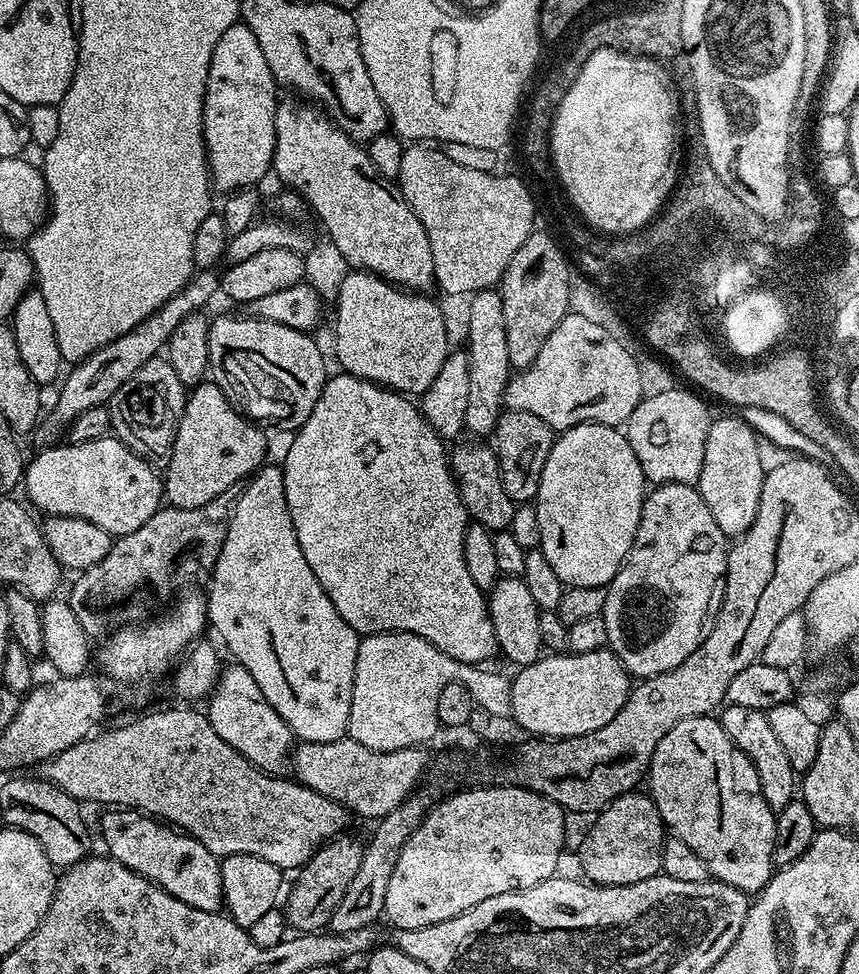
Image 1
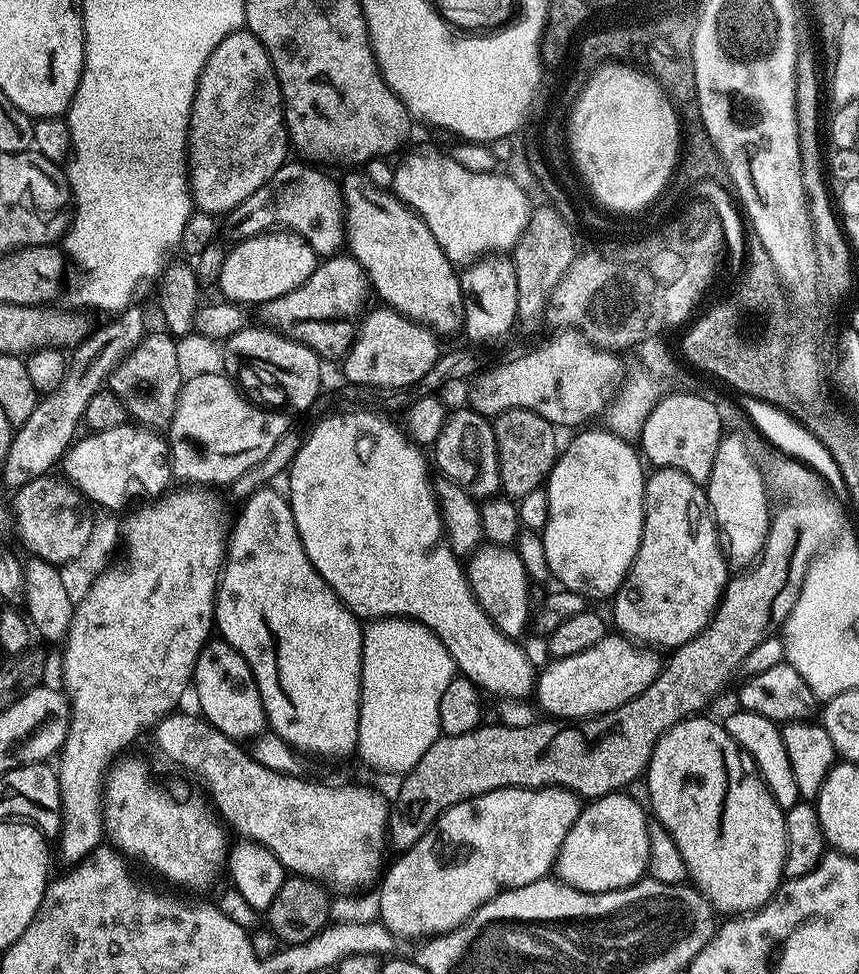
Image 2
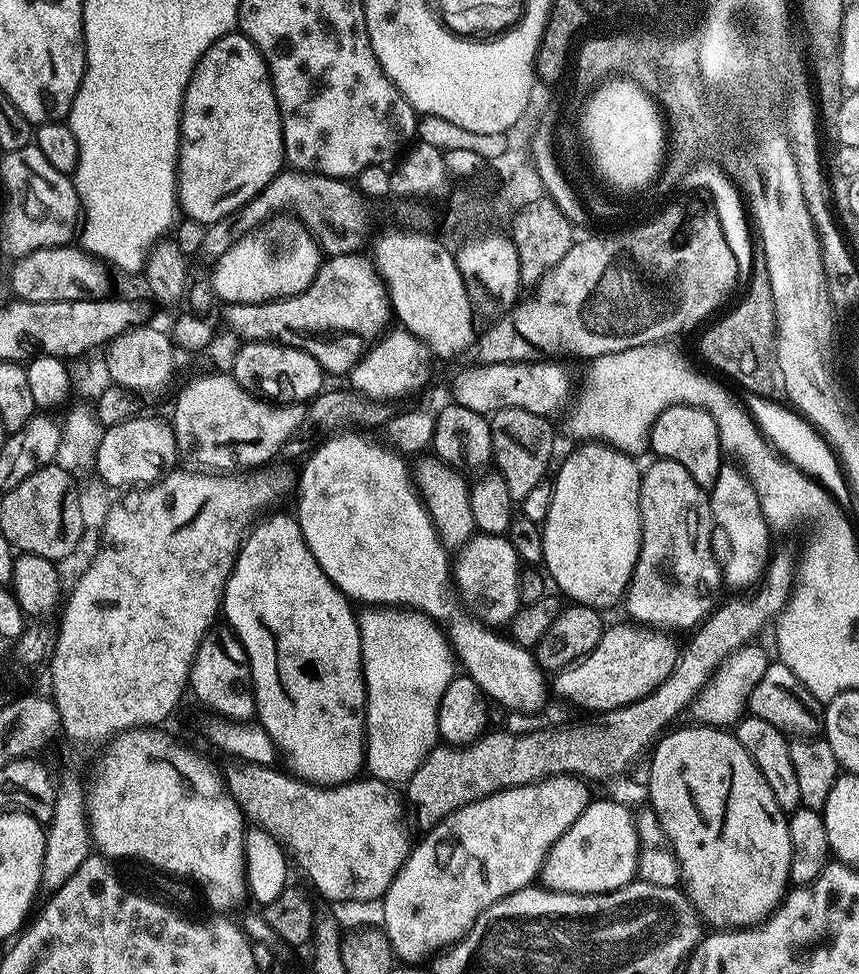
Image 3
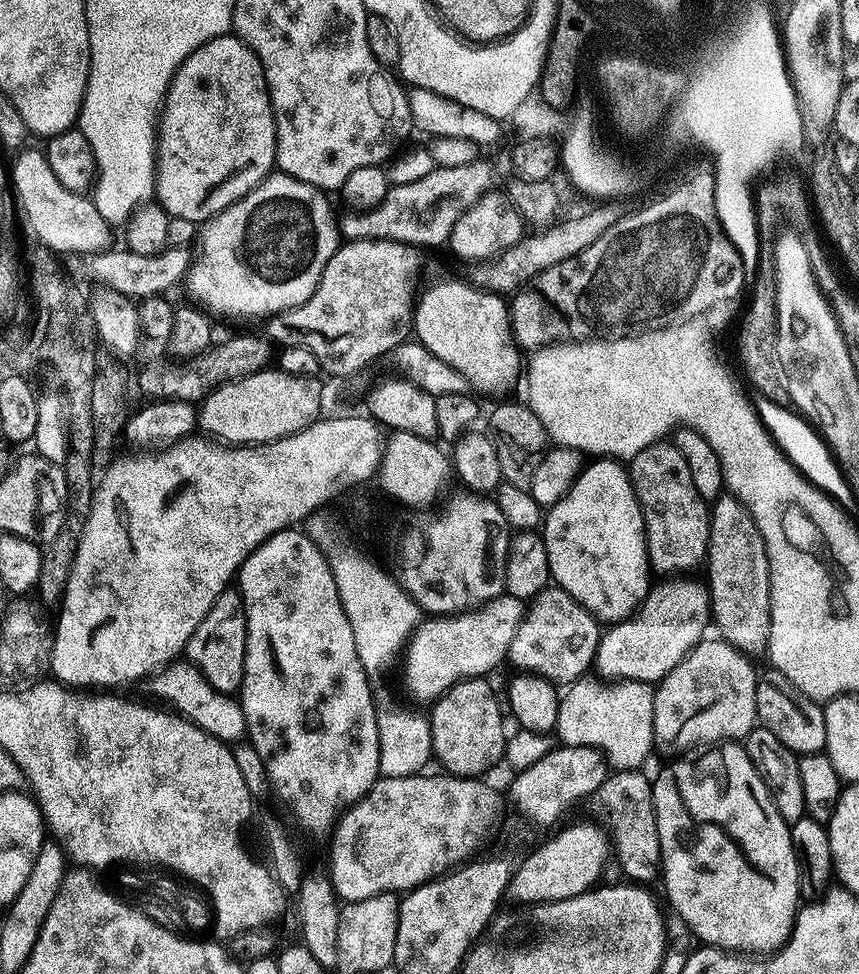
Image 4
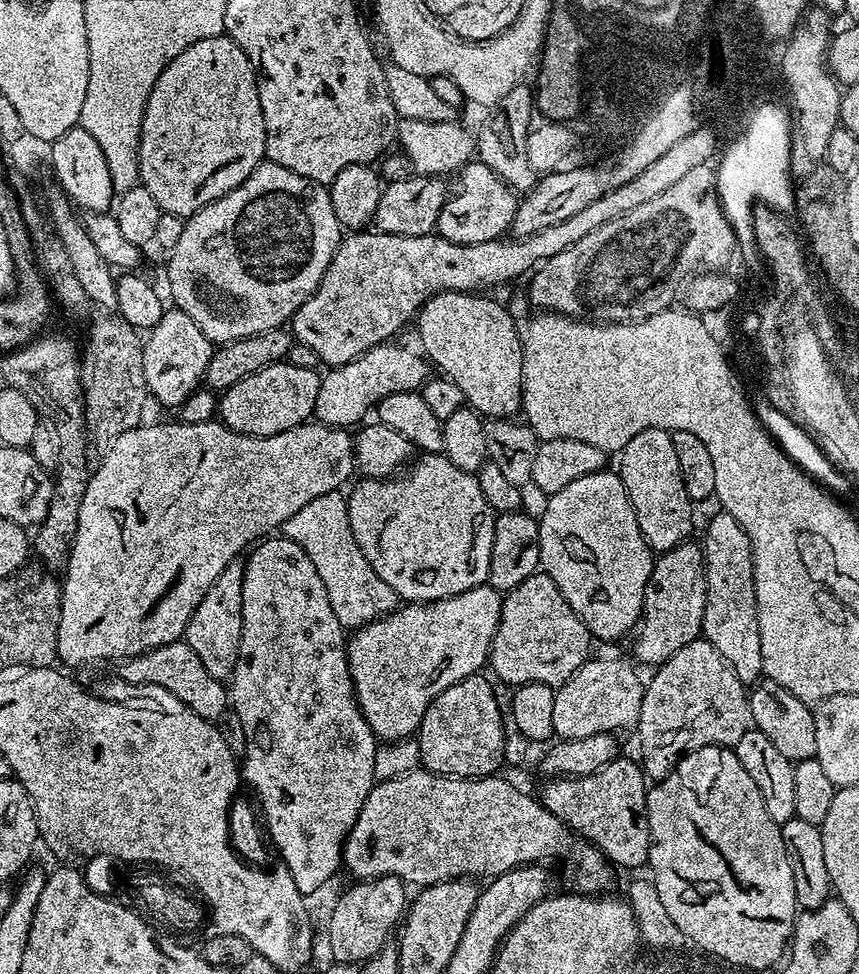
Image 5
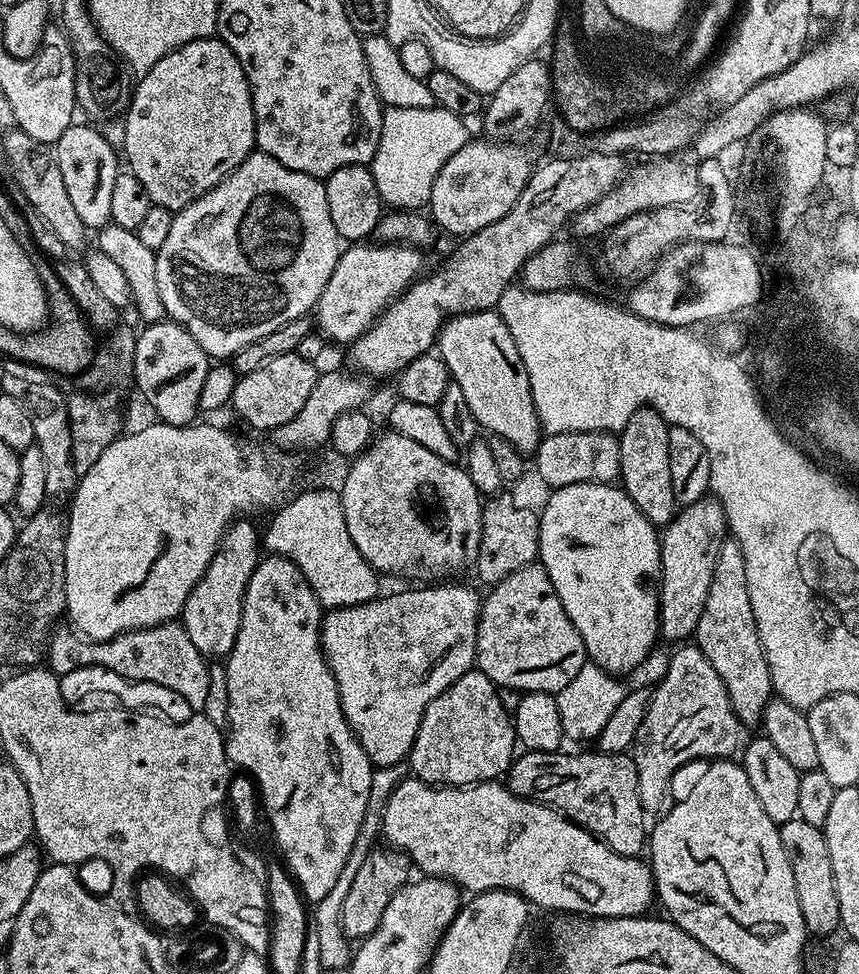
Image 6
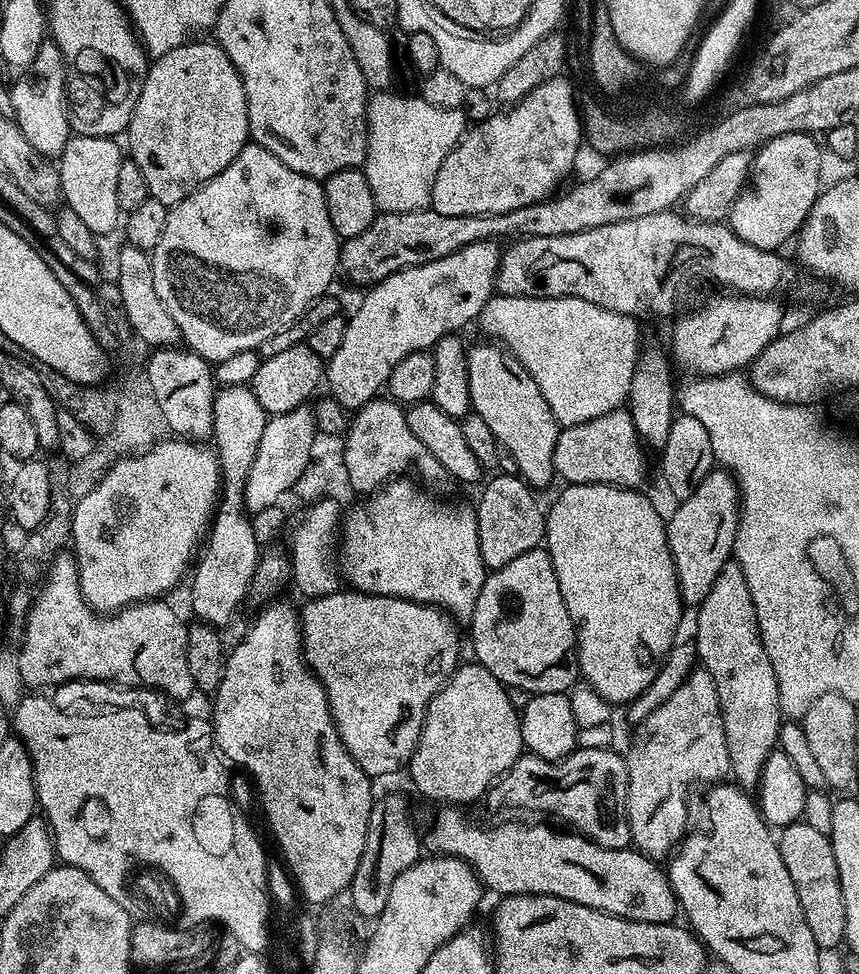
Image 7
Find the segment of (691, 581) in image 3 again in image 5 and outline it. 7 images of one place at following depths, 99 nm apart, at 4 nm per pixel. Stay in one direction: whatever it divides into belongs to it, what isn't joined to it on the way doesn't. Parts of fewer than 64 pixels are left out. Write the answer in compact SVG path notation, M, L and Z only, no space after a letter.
M647 428L618 453L618 475L630 498L638 530L653 553L668 552L674 546L685 543L692 532L692 508L694 502L682 486L682 470L678 466L678 454L674 450L672 433L667 428Z

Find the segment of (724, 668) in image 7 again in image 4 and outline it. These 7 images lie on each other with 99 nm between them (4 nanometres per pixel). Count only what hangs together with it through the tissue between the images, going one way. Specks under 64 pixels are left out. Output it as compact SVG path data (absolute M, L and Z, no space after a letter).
M721 494L711 505L708 521L708 599L710 601L710 620L717 628L719 635L727 644L733 644L739 652L753 654L763 653L768 647L768 631L770 630L770 570L768 555L762 534L741 500L731 494Z

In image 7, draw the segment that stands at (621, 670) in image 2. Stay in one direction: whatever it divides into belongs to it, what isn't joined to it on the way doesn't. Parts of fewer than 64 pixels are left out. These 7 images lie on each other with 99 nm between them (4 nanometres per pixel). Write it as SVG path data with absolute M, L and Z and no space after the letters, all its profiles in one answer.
M713 470L690 494L675 505L676 513L666 520L668 545L678 574L680 598L685 605L698 606L710 594L714 578L727 560L733 559L732 547L740 525L740 489L727 470Z

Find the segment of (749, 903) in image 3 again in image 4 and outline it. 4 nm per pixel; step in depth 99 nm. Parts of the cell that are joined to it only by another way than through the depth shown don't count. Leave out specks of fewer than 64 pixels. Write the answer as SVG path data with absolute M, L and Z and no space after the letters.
M724 742L701 752L704 753L697 760L676 760L673 764L666 765L652 780L652 801L658 826L660 867L662 881L664 880L664 892L668 895L669 906L680 915L681 922L700 939L701 945L727 948L741 954L766 954L788 943L788 936L792 933L792 925L796 923L798 905L802 900L800 895L800 864L796 860L796 851L792 845L792 829L782 818L782 814L778 814L770 790L766 786L766 782L762 782L754 762L750 762L748 751L744 748L743 743Z

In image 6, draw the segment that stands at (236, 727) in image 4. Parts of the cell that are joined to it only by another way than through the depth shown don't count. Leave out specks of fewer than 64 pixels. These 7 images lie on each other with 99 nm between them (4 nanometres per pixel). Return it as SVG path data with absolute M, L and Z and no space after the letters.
M169 622L153 628L139 628L136 632L123 632L112 640L90 640L81 638L75 631L67 631L57 631L48 641L46 664L53 672L63 674L78 667L108 667L126 679L170 687L188 699L193 710L202 710L206 706L206 693L210 687L208 664L194 642L190 642L190 634L186 634L183 623Z

